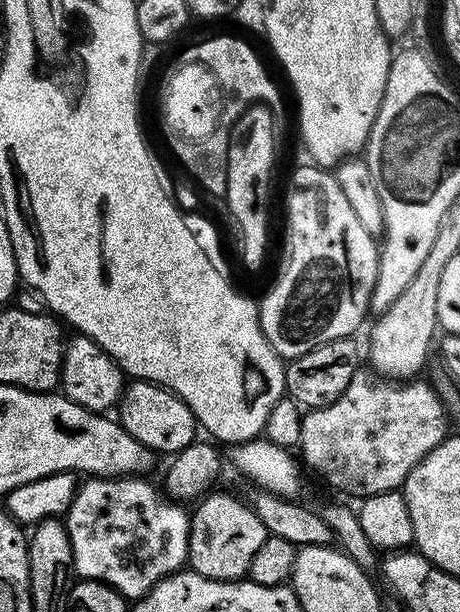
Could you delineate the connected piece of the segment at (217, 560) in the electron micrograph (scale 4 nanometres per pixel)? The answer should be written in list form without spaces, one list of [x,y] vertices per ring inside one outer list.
[[[229,494],[206,495],[190,517],[188,565],[192,571],[212,580],[242,579],[251,559],[268,536],[263,522],[248,503]]]

